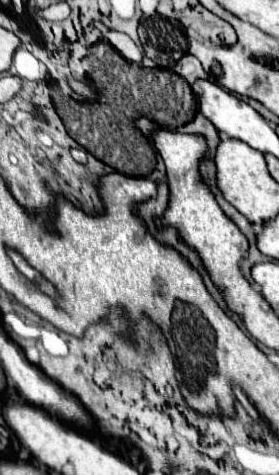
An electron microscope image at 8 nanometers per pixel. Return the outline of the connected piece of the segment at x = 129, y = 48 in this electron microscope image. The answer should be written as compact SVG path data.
M96 23L96 27L106 35L106 39L122 53L122 57L126 57L130 63L138 63L138 65L142 65L142 59L144 59L144 53L142 53L142 49L128 37L128 35L124 35L124 33L118 33L118 31L108 31L108 29L104 29L104 25L102 23Z

